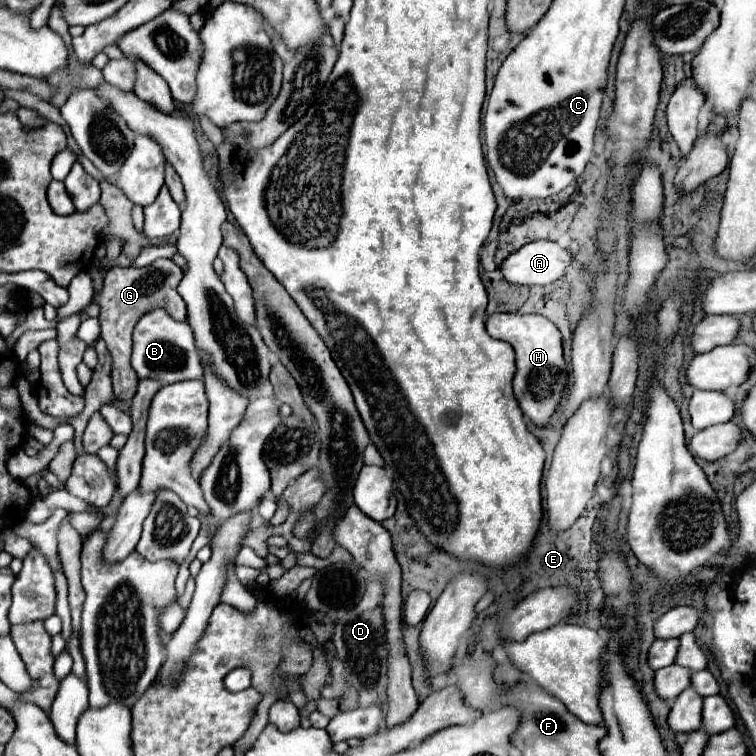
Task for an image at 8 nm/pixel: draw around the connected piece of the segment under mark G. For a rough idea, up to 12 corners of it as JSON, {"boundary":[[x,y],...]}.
{"boundary":[[159,258],[115,266],[95,300],[121,400],[139,382],[129,364],[135,322],[161,306],[187,320],[181,268]]}

